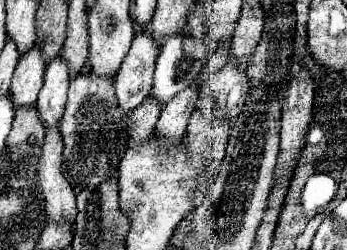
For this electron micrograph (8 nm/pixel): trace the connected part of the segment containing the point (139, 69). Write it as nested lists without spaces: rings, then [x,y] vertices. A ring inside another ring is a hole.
[[[149,31],[135,33],[133,47],[121,65],[121,75],[115,79],[115,97],[123,113],[131,115],[149,95],[153,83],[153,63],[159,47],[153,43]]]

